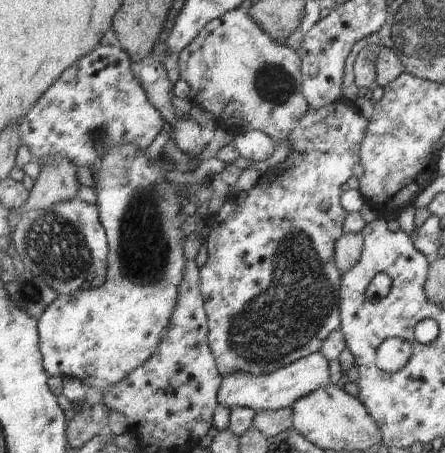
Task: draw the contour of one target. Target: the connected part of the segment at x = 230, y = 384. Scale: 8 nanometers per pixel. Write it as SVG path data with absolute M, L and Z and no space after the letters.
M317 352L270 374L253 375L247 372L235 372L224 377L219 390L219 403L229 408L234 406L249 408L257 413L277 411L290 408L302 397L311 395L330 383L331 363L321 352Z

